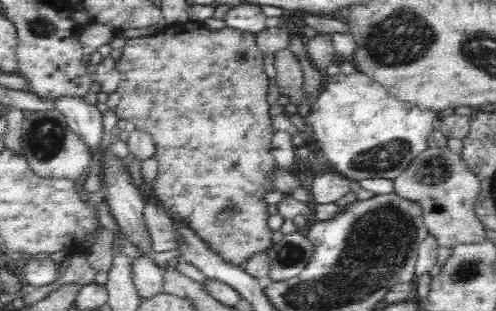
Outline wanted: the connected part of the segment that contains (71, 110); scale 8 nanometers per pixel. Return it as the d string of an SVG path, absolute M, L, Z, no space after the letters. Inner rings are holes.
M61 96L53 102L53 108L66 118L69 128L89 145L91 151L97 150L103 138L102 113L81 97Z

